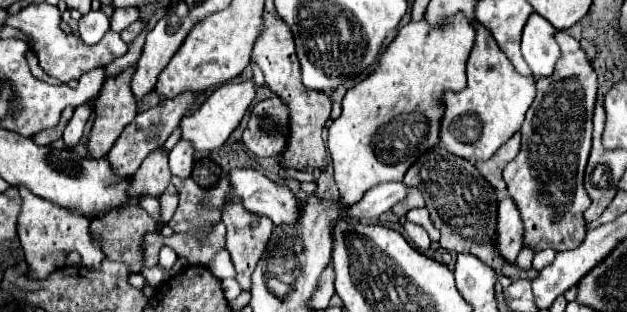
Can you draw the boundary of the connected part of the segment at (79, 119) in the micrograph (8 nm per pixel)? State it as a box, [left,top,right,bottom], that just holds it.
[62,104,92,150]

